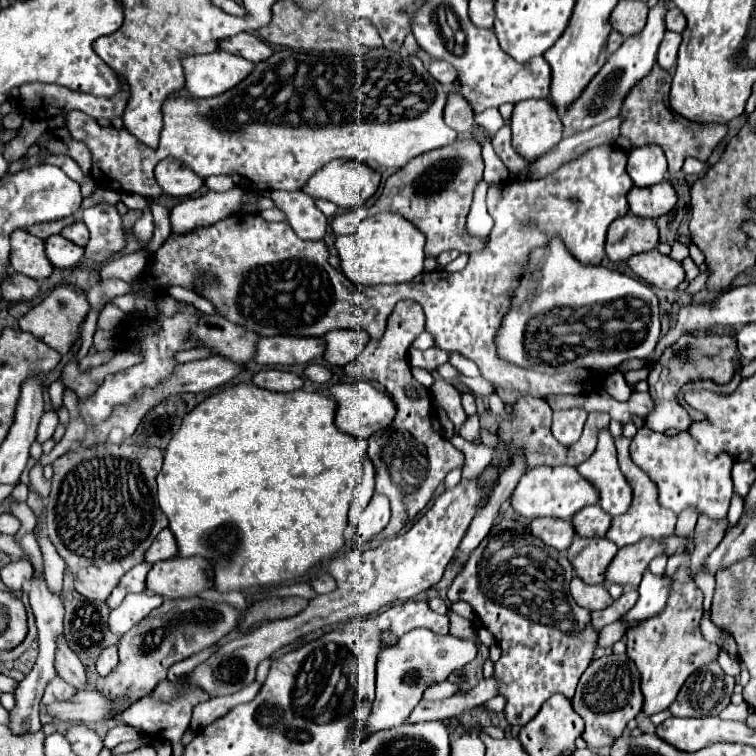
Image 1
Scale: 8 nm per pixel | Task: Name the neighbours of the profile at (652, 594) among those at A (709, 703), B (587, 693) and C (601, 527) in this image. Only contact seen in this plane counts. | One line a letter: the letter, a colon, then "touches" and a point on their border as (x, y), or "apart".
A: apart
B: apart
C: apart

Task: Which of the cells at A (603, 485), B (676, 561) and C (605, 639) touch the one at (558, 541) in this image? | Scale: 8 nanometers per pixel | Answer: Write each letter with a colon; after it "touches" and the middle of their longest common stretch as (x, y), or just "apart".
A: apart
B: apart
C: apart

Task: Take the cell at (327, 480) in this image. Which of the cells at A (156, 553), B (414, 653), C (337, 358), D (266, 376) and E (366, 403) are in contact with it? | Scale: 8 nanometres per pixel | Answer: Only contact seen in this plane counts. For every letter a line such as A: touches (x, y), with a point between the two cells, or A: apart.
A: touches (174, 539)
B: apart
C: apart
D: touches (272, 390)
E: touches (334, 418)

